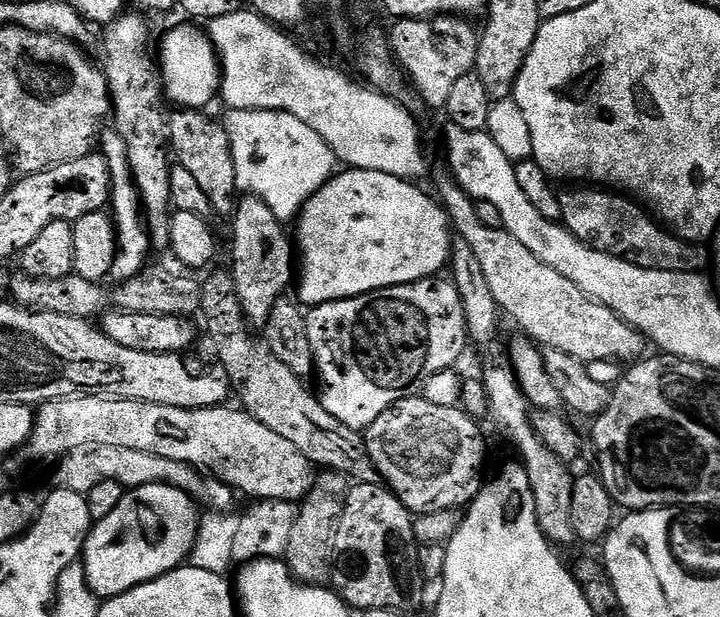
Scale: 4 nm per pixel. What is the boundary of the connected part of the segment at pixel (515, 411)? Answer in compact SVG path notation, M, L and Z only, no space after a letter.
M511 363L492 364L482 375L482 383L486 390L487 419L496 423L496 428L516 447L519 463L524 465L524 472L530 478L530 486L536 503L536 513L542 534L553 546L560 544L577 543L572 525L572 503L574 502L574 479L569 465L563 464L543 442L536 437L536 431L532 425L530 405L516 380L516 374L512 370Z

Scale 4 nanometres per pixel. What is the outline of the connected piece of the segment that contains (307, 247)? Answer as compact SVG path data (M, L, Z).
M361 168L342 172L328 179L304 203L295 225L297 228L294 240L298 245L298 284L300 280L301 296L299 299L305 305L329 304L367 292L377 292L383 288L393 288L396 284L413 284L443 273L440 272L443 268L445 271L450 260L453 233L450 231L447 211L439 199L431 195L428 197L422 189L416 188L420 186L415 183L399 180L397 176L390 174L367 172Z

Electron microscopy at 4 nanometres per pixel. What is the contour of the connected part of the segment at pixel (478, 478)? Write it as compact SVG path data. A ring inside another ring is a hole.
M423 395L407 396L406 399L399 400L397 404L387 408L387 410L368 427L366 430L368 453L374 462L374 466L380 472L381 481L407 506L408 511L417 517L422 518L426 514L437 512L438 510L450 510L451 508L460 510L475 500L486 480L486 475L484 476L484 436L480 433L480 428L475 423L479 424L463 407L451 408L450 406L434 406L431 402L426 402Z

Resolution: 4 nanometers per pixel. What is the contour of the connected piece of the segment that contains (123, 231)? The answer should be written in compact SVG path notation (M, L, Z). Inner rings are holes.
M114 128L105 129L101 133L100 150L108 160L108 169L110 169L112 178L110 215L116 227L116 253L111 279L116 280L117 285L122 285L130 278L137 276L139 272L144 271L149 263L148 252L153 251L152 240L148 236L148 221L142 218L140 191L132 177L125 143Z

